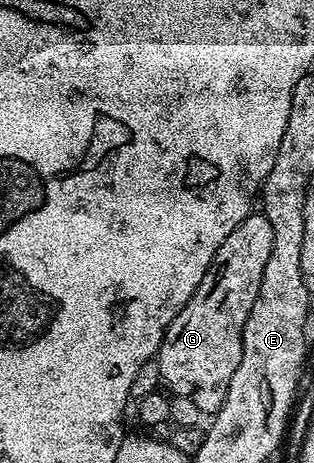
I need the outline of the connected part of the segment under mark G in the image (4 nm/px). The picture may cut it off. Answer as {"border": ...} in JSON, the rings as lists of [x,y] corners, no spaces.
{"border":[[[260,211],[249,213],[246,219],[242,219],[242,223],[238,223],[238,227],[234,227],[234,231],[230,231],[230,235],[226,235],[226,243],[222,243],[222,247],[218,247],[206,275],[202,275],[202,283],[198,283],[198,287],[186,303],[186,307],[182,307],[180,314],[172,320],[164,336],[164,341],[160,344],[158,360],[161,382],[166,386],[166,389],[168,385],[169,390],[167,389],[167,392],[169,394],[182,399],[191,399],[198,406],[201,415],[215,415],[222,407],[222,403],[226,403],[226,391],[230,391],[230,379],[234,379],[234,371],[238,371],[238,363],[242,363],[242,331],[244,330],[244,324],[250,315],[250,307],[254,307],[254,299],[258,299],[258,287],[262,287],[262,271],[266,271],[266,259],[270,259],[270,251],[273,247],[274,227],[270,227],[270,219],[266,219],[263,212]]]}

